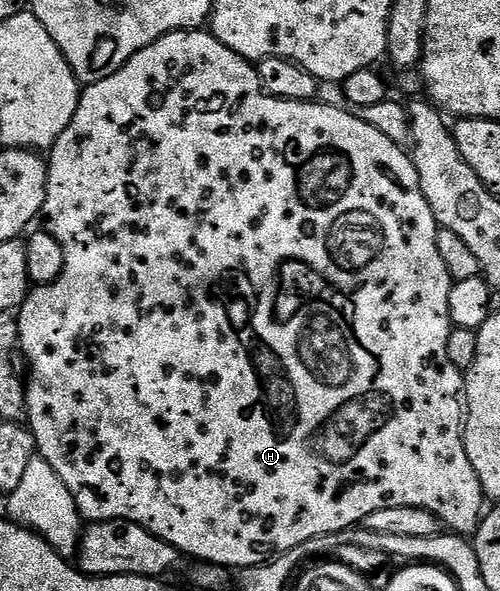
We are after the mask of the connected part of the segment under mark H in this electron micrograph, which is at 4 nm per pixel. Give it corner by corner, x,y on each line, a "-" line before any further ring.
183,30
183,31
181,31
181,32
169,32
169,34
167,34
167,36
161,36
161,38
160,38
160,39
158,39
158,40
157,40
157,41
156,41
156,42
152,42
152,43
151,43
151,44
149,44
149,45
148,45
148,46
144,46
144,50
140,50
140,51
139,51
139,52
138,52
138,53
136,53
136,54
135,54
135,56
133,56
133,58
131,58
131,60
130,60
130,61
128,61
128,63
127,63
127,64
125,64
125,65
124,65
124,66
123,66
123,67
122,67
122,68
121,68
121,69
120,69
120,70
116,70
116,74
112,74
112,75
111,75
111,76
109,76
109,77
108,77
108,78
104,78
104,79
103,79
103,80
98,80
98,81
96,81
96,82
95,82
95,84
86,84
86,85
85,85
85,87
83,87
83,88
82,88
82,89
81,89
81,92
80,92
80,95
79,95
79,97
78,97
78,105
77,105
77,106
76,106
76,114
75,114
75,115
74,115
74,117
73,117
73,118
72,118
72,122
68,122
68,130
64,130
64,134
60,134
60,138
59,138
59,139
58,139
58,141
56,141
56,143
55,143
55,144
54,144
54,147
53,147
53,148
51,148
51,149
49,149
49,152
48,152
48,182
47,182
47,183
46,183
46,201
45,201
45,202
44,202
44,206
43,206
43,207
42,207
42,216
43,216
43,217
44,217
44,221
45,221
45,220
46,220
46,224
44,224
44,228
45,228
45,231
48,231
48,232
50,232
50,233
52,233
52,234
53,234
53,236
54,236
54,237
55,237
55,238
56,238
56,242
60,242
60,246
64,246
64,270
63,270
63,271
62,271
62,273
61,273
61,274
60,274
60,278
56,278
56,282
52,282
52,283
51,283
51,284
40,284
40,285
37,285
37,286
34,286
34,287
31,287
31,289
30,289
30,292
29,292
29,294
27,294
27,296
26,296
26,300
25,300
25,302
24,302
24,303
22,303
22,307
21,307
21,308
19,308
19,309
17,309
17,312
16,312
16,319
17,319
17,322
18,322
18,343
19,343
19,345
20,345
20,352
21,352
21,355
23,355
23,354
24,354
24,355
26,355
26,356
27,356
27,358
28,358
28,359
30,359
30,372
31,372
31,374
32,374
32,375
34,375
34,381
32,381
32,382
31,382
31,381
29,381
29,384
28,384
28,387
27,387
27,389
26,389
26,415
27,415
27,417
28,417
28,427
29,427
29,428
30,428
30,429
31,429
31,430
32,430
32,434
33,434
33,435
34,435
34,437
35,437
35,438
36,438
36,442
37,442
37,443
38,443
38,456
39,456
39,457
41,457
41,459
44,459
44,460
46,460
46,461
47,461
47,462
48,462
48,466
52,466
52,470
53,470
53,471
54,471
54,473
55,473
55,474
57,474
57,475
58,475
58,476
59,476
59,478
60,478
60,479
62,479
62,481
63,481
63,482
64,482
64,486
68,486
68,490
69,490
69,491
70,491
70,493
71,493
71,494
72,494
72,498
73,498
73,499
74,499
74,501
75,501
75,502
76,502
76,506
77,506
77,507
78,507
78,513
79,513
79,514
80,514
80,515
81,515
81,516
82,516
82,517
83,517
83,518
85,518
85,519
86,519
86,520
87,520
87,521
90,521
90,522
101,522
101,521
103,521
103,520
127,520
127,521
128,521
128,522
132,522
132,523
133,523
133,524
139,524
139,525
140,525
140,526
144,526
144,530
148,530
148,531
149,531
149,532
151,532
151,533
152,533
152,534
156,534
156,538
160,538
160,539
161,539
161,540
163,540
163,541
164,541
164,542
168,542
168,543
169,543
169,544
171,544
171,545
172,545
172,546
173,546
173,547
174,547
174,549
175,549
175,550
176,550
176,551
178,551
178,552
179,552
179,553
180,553
180,554
181,554
181,555
182,555
182,556
183,556
183,557
186,557
186,556
195,556
195,557
194,557
194,558
193,558
193,559
194,559
194,560
195,560
195,561
198,561
198,562
205,562
205,563
208,563
208,564
221,564
221,565
222,565
222,567
223,567
223,568
225,568
225,569
227,569
227,570
235,570
235,569
234,569
234,568
238,568
238,569
237,569
237,570
245,570
245,569
248,569
248,568
255,568
255,566
256,566
256,565
258,565
258,564
264,564
264,563
266,563
266,561
267,561
267,560
269,560
269,559
271,559
271,557
273,557
273,556
274,556
274,555
275,555
275,554
281,554
281,553
283,553
283,552
287,552
287,551
288,551
288,550
292,550
292,549
293,549
293,548
295,548
295,547
296,547
296,546
300,546
300,545
301,545
301,544
303,544
303,543
304,543
304,542
308,542
308,541
309,541
309,540
311,540
311,539
312,539
312,538
316,538
316,537
317,537
317,536
327,536
327,535
328,535
328,534
332,534
332,533
333,533
333,532
344,532
344,531
347,531
347,530
349,530
349,529
351,529
351,528
353,528
353,527
355,527
355,526
358,526
358,525
361,525
361,524
362,524
362,523
363,523
363,522
364,522
364,521
366,521
366,519
367,519
367,518
368,518
368,514
376,514
376,510
388,510
388,506
412,506
412,507
413,507
413,508
423,508
423,509
424,509
424,510
428,510
428,511
429,511
429,512
431,512
431,513
432,513
432,514
436,514
436,515
437,515
437,516
438,516
438,518
439,518
439,521
441,521
441,523
442,523
442,524
443,524
443,525
445,525
445,527
446,527
446,524
447,524
447,526
448,526
448,527
450,527
450,528
447,528
447,529
449,529
449,531
450,531
450,532
451,532
451,533
454,533
454,534
457,534
457,535
459,535
459,536
461,536
461,537
463,537
463,538
470,538
470,537
473,537
473,535
474,535
474,533
475,533
475,532
477,532
477,530
478,530
478,525
479,525
479,523
480,523
480,517
481,517
481,516
482,516
482,515
483,515
483,512
484,512
484,507
483,507
483,508
482,508
482,500
483,500
483,501
484,501
484,493
483,493
483,490
482,490
482,483
481,483
481,482
480,482
480,478
479,478
479,477
478,477
478,475
477,475
477,474
476,474
476,470
472,470
472,462
468,462
468,450
467,450
467,449
466,449
466,438
465,438
465,435
464,435
464,373
463,373
463,372
462,372
462,371
460,371
460,370
459,370
459,368
457,368
457,367
456,367
456,366
452,366
452,361
451,361
451,360
450,360
450,359
449,359
449,358
448,358
448,338
449,338
449,337
450,337
450,333
451,333
451,331
452,331
452,325
451,325
451,322
450,322
450,311
449,311
449,310
448,310
448,294
449,294
449,293
450,293
450,285
451,285
451,283
452,283
452,281
451,281
451,278
450,278
450,275
449,275
449,274
448,274
448,266
444,266
444,261
442,261
442,260
441,260
441,259
440,259
440,250
436,250
436,238
437,238
437,237
438,237
438,229
439,229
439,227
438,227
438,223
437,223
437,222
436,222
436,218
435,218
435,217
434,217
434,215
433,215
433,214
432,214
432,210
431,210
431,209
430,209
430,207
429,207
429,206
428,206
428,202
427,202
427,201
426,201
426,199
425,199
425,198
424,198
424,194
423,194
423,193
422,193
422,191
421,191
421,190
420,190
420,178
419,178
419,177
418,177
418,175
417,175
417,174
416,174
416,166
415,166
415,165
414,165
414,162
413,162
413,159
411,159
411,157
410,157
410,156
409,156
409,155
408,155
408,152
407,152
407,149
406,149
406,148
405,148
405,147
403,147
403,145
400,145
400,144
397,144
397,143
396,143
396,142
394,142
394,141
392,141
392,139
391,139
391,138
388,138
388,137
385,137
385,136
384,136
384,134
383,134
383,133
381,133
381,132
380,132
380,130
378,130
378,129
376,129
376,127
375,127
375,126
372,126
372,125
369,125
369,124
368,124
368,122
366,122
366,121
362,121
362,120
361,120
361,119
360,119
360,117
359,117
359,116
358,116
358,115
357,115
357,114
355,114
355,113
354,113
354,112
353,112
353,111
350,111
350,110
347,110
347,109
336,109
336,108
333,108
333,107
332,107
332,106
330,106
330,105
326,105
326,104
321,104
321,103
319,103
319,102
311,102
311,101
309,101
309,100
285,100
285,99
284,99
284,98
280,98
280,97
279,97
279,96
273,96
273,95
272,95
272,94
268,94
268,93
267,93
267,92
265,92
265,90
264,90
264,89
263,89
263,88
262,88
262,83
261,83
261,82
260,82
260,78
259,78
259,77
258,77
258,69
257,69
257,67
255,67
255,65
254,65
254,64
253,64
253,63
251,63
251,61
249,61
249,60
246,60
246,59
245,59
245,58
243,58
243,57
242,57
242,56
241,56
241,55
240,55
240,54
236,54
236,53
235,53
235,52
233,52
233,51
232,51
232,50
228,50
228,46
224,46
224,42
220,42
220,41
219,41
219,40
217,40
217,38
215,38
215,37
214,37
214,36
213,36
213,34
211,34
211,33
210,33
210,32
209,32
209,31
206,31
206,30

